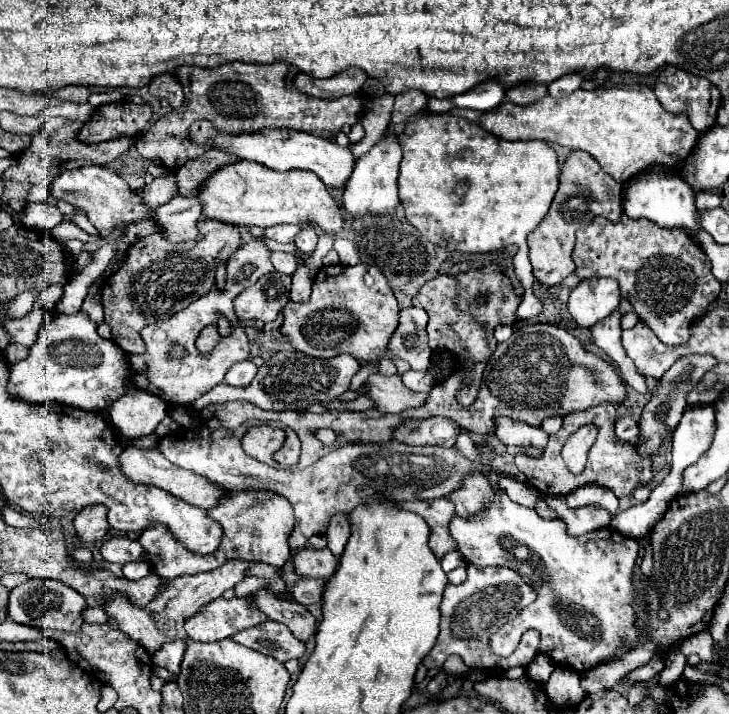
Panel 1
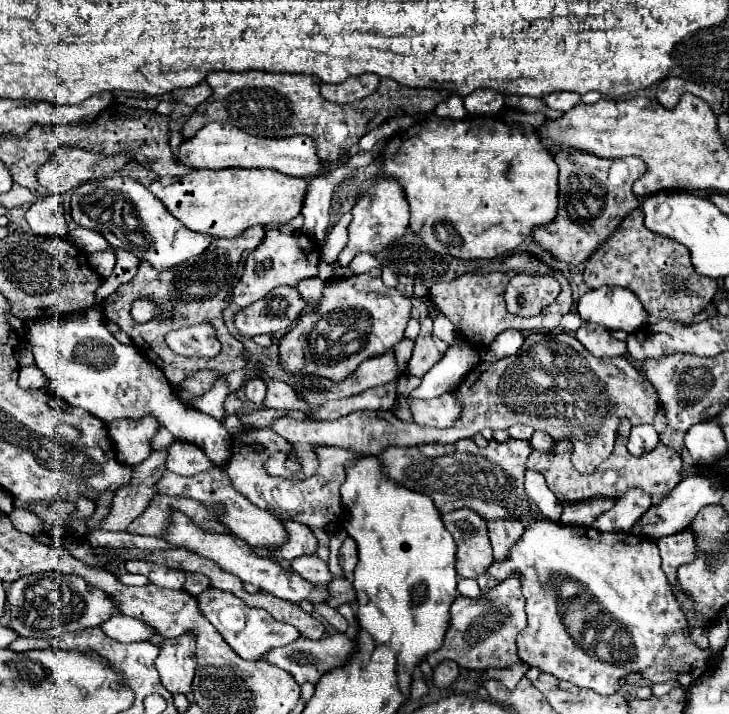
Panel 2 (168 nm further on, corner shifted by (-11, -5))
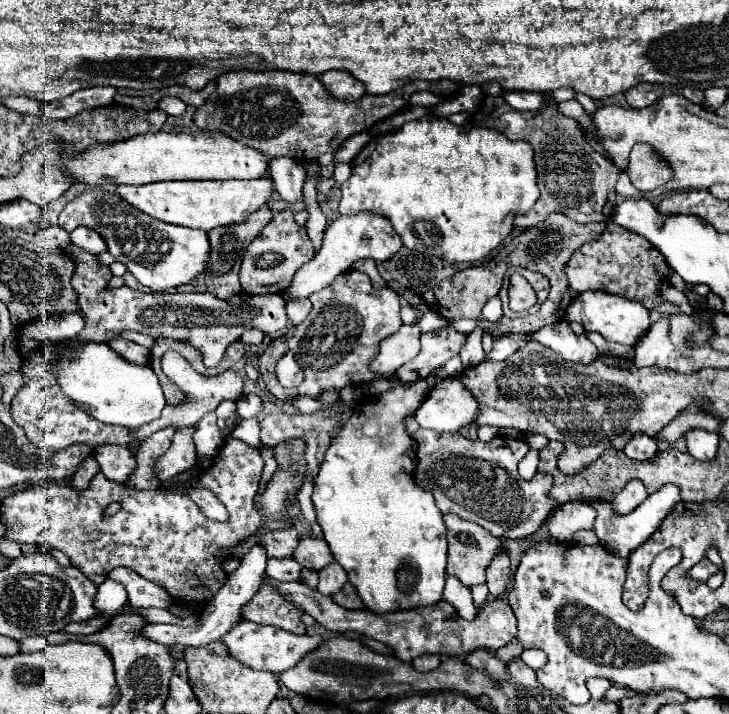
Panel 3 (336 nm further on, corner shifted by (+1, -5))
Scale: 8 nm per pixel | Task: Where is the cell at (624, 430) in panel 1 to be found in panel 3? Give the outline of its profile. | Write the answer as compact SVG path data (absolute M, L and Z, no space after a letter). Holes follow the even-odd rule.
M638 434L634 436L628 446L624 448L624 454L632 460L638 460L638 462L644 462L644 460L652 460L654 454L658 452L658 446L656 446L656 440L650 438L650 436L644 436L644 434Z

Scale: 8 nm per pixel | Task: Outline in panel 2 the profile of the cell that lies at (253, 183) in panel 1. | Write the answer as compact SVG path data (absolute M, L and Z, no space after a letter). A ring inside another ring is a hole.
M228 168L198 170L186 176L162 176L150 184L150 190L186 228L214 238L232 238L254 224L286 224L300 216L308 182L304 178L286 176L274 170Z

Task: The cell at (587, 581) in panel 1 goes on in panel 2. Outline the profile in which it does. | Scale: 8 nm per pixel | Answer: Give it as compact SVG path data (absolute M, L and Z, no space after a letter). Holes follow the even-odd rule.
M530 520L524 528L524 534L514 542L514 546L510 546L508 556L504 560L494 560L492 566L488 566L486 574L494 580L504 580L508 578L512 572L520 572L522 574L522 594L526 598L526 614L528 614L528 626L518 634L516 638L516 646L518 646L518 656L528 664L528 666L536 666L540 672L548 672L560 680L568 680L578 688L590 688L602 696L614 694L618 692L618 680L624 678L630 672L642 672L646 682L664 682L664 680L680 680L682 686L692 684L694 680L700 678L700 674L704 674L710 668L710 650L700 650L692 640L690 640L690 632L686 630L686 616L680 610L680 606L676 604L676 598L672 594L672 588L668 586L666 574L662 572L660 566L660 554L658 554L658 546L654 540L650 538L640 538L634 536L632 532L612 532L612 534L604 534L598 532L594 528L584 528L584 526L564 526L564 524L556 524L550 520Z

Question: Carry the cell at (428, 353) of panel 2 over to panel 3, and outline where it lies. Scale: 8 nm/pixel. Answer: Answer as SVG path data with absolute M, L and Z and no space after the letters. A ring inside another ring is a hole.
M446 326L442 330L422 334L420 342L420 354L396 370L396 378L400 382L416 382L420 378L428 378L436 368L442 368L452 356L460 352L460 348L466 344L466 336L460 336L452 326Z

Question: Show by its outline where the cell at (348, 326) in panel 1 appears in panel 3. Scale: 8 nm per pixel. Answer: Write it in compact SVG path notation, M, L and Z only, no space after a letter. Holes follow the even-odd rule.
M344 272L328 288L312 294L310 302L312 310L308 318L302 324L294 326L288 336L284 334L280 338L274 338L258 356L258 372L262 374L268 392L282 402L290 402L296 394L318 398L326 390L358 386L384 378L376 372L370 372L368 364L374 358L378 344L384 338L392 336L402 324L398 294L392 288L374 288L370 278L362 272ZM286 350L294 350L296 362L306 376L298 388L284 388L274 372L276 362Z

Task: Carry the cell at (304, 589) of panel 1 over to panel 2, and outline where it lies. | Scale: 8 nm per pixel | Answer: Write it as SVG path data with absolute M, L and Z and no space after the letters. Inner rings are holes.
M336 578L328 584L328 606L332 608L338 608L340 604L344 602L354 602L356 600L356 594L354 594L354 588L352 588L352 582L346 580L346 578Z

